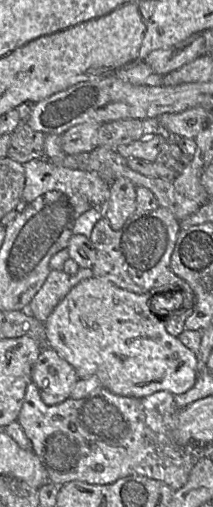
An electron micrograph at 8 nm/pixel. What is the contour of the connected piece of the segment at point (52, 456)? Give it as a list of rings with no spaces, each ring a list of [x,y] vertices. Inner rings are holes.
[[[30,382],[25,390],[25,396],[21,410],[16,422],[18,422],[26,437],[30,440],[30,449],[37,456],[43,467],[45,468],[49,483],[56,486],[62,486],[70,481],[82,481],[93,485],[111,484],[130,475],[140,475],[150,479],[154,479],[168,485],[173,491],[183,487],[187,483],[189,473],[195,462],[173,441],[174,420],[178,413],[178,408],[174,402],[174,395],[167,391],[158,391],[146,397],[125,397],[111,393],[104,387],[100,387],[81,399],[68,398],[60,404],[48,406],[41,397],[37,386]]]

